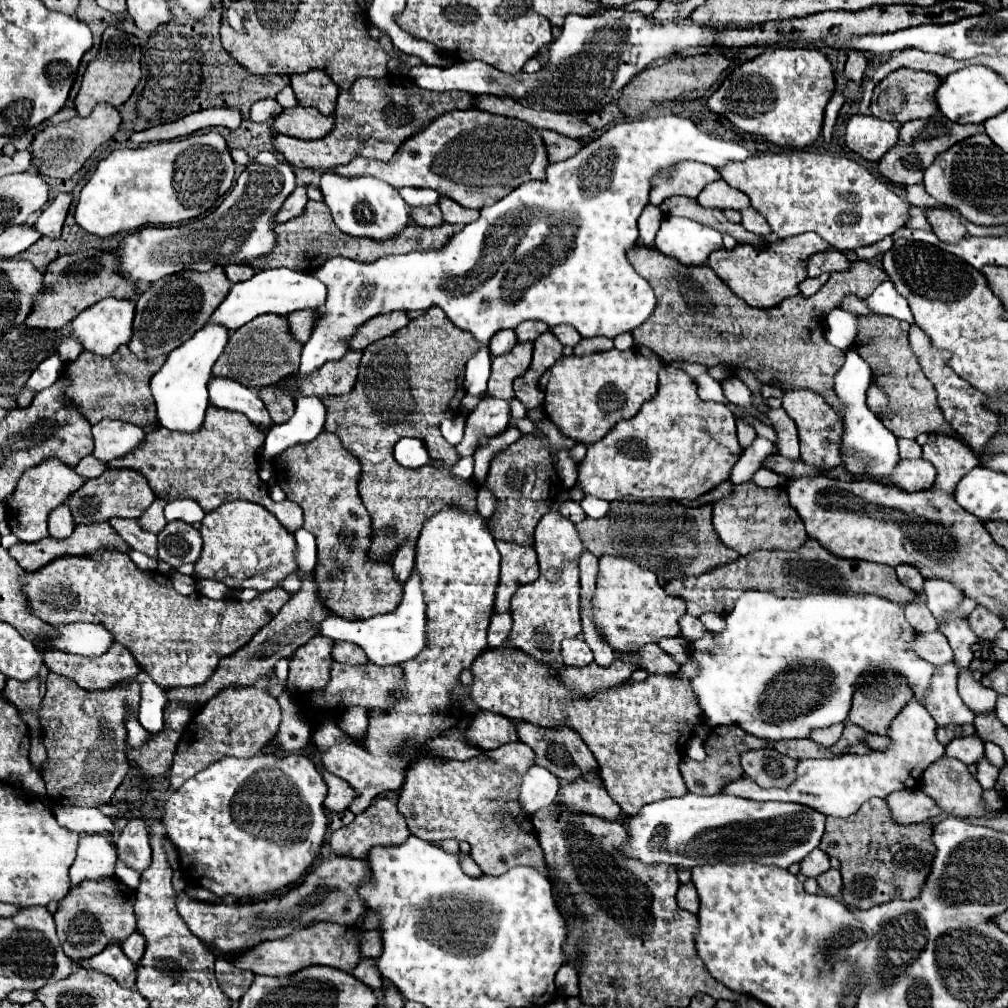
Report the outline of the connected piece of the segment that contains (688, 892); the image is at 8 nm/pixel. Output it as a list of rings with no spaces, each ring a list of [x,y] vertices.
[[[692,882],[680,884],[676,900],[678,900],[678,906],[680,906],[682,910],[686,910],[686,912],[690,912],[690,914],[696,914],[696,912],[698,912],[700,900],[698,900],[698,892],[696,892],[696,888],[694,888]]]

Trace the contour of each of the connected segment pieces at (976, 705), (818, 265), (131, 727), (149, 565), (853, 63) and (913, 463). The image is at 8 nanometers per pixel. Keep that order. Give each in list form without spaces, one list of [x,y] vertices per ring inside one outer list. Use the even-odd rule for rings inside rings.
[[[962,670],[960,680],[958,680],[958,692],[964,704],[974,712],[974,714],[984,714],[984,712],[994,712],[996,698],[998,694],[992,692],[990,688],[984,688],[980,682],[974,680],[972,672]]]
[[[826,250],[826,252],[818,252],[808,260],[808,276],[816,278],[822,272],[846,272],[850,270],[850,260],[844,252],[838,250]]]
[[[132,714],[126,716],[126,730],[128,730],[128,746],[132,746],[132,748],[142,746],[150,738],[150,734],[146,732],[146,728],[142,728],[138,724],[138,718],[132,716]]]
[[[130,550],[128,556],[132,558],[132,562],[134,562],[140,570],[152,570],[152,568],[154,568],[154,560],[148,558],[148,556],[142,554],[142,552],[134,552],[134,550]]]
[[[850,52],[848,54],[848,60],[846,60],[846,78],[854,80],[854,82],[860,82],[862,76],[864,76],[864,70],[868,66],[868,58],[862,54],[862,52]]]
[[[900,460],[900,464],[894,470],[894,476],[890,478],[890,484],[908,492],[918,492],[930,488],[934,484],[934,478],[936,468],[928,460]]]

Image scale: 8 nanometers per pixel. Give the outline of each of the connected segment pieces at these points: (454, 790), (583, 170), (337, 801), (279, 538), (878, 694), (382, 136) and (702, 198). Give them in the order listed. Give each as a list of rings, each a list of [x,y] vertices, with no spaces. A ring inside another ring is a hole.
[[[524,742],[504,744],[466,762],[440,762],[420,758],[406,770],[406,782],[400,788],[398,798],[398,812],[406,818],[408,830],[426,842],[438,842],[446,838],[470,842],[472,858],[484,874],[498,876],[514,866],[532,866],[554,882],[552,872],[544,860],[544,852],[536,840],[532,820],[526,816],[526,812],[522,812],[522,806],[518,804],[518,780],[522,778],[522,772],[526,772],[526,768],[532,768],[534,764],[534,750]]]
[[[658,116],[654,120],[640,118],[632,122],[622,122],[610,128],[608,132],[604,132],[598,140],[588,142],[582,148],[582,152],[578,152],[574,158],[568,158],[558,164],[550,164],[546,168],[544,182],[526,182],[518,186],[518,190],[498,200],[494,206],[482,208],[478,220],[466,224],[458,234],[454,234],[444,250],[386,256],[372,264],[334,257],[318,268],[318,272],[313,273],[316,278],[312,274],[296,272],[290,268],[260,270],[250,280],[234,284],[230,288],[230,294],[210,316],[208,326],[204,326],[188,342],[172,350],[164,366],[152,376],[150,390],[158,408],[158,420],[168,430],[196,432],[202,426],[208,408],[206,386],[208,380],[212,378],[212,366],[228,342],[226,330],[238,330],[256,316],[270,312],[286,316],[302,308],[320,308],[326,302],[320,310],[318,322],[312,328],[310,340],[302,348],[300,374],[310,374],[328,360],[344,358],[346,352],[350,352],[350,344],[348,344],[350,338],[358,332],[358,328],[366,320],[378,314],[390,314],[394,310],[410,312],[410,310],[428,310],[432,306],[438,306],[458,328],[472,332],[474,338],[482,344],[478,354],[472,356],[466,364],[466,378],[463,383],[466,392],[474,396],[486,390],[486,382],[490,376],[488,342],[498,330],[516,328],[524,320],[542,320],[550,328],[558,324],[570,324],[584,338],[594,338],[594,336],[616,338],[622,332],[630,332],[652,314],[656,304],[652,286],[634,272],[632,264],[626,258],[626,250],[638,242],[636,220],[642,208],[648,204],[650,180],[654,172],[660,172],[682,160],[696,160],[710,166],[724,166],[730,160],[746,160],[746,156],[750,154],[744,146],[708,136],[700,132],[696,124],[688,118]],[[584,198],[590,198],[590,204],[582,204]]]
[[[324,772],[324,780],[328,784],[328,796],[324,800],[324,806],[328,810],[332,810],[332,812],[344,812],[344,810],[348,810],[350,802],[356,798],[354,790],[342,778],[336,778],[330,772]]]
[[[234,500],[234,502],[224,502],[220,508],[208,512],[200,524],[200,534],[204,540],[204,548],[202,548],[202,556],[196,560],[194,564],[194,578],[204,580],[220,580],[224,582],[228,588],[254,588],[258,592],[266,592],[274,586],[278,586],[286,576],[290,576],[292,572],[298,570],[296,562],[294,562],[294,534],[288,532],[274,514],[270,514],[264,506],[254,504],[254,502],[242,502],[242,500]]]
[[[874,668],[870,672],[864,672],[862,678],[858,680],[856,692],[852,696],[852,708],[850,708],[848,720],[852,724],[862,726],[866,732],[886,734],[894,716],[898,716],[904,704],[908,704],[912,698],[914,698],[914,692],[910,692],[910,684],[906,684],[904,676],[898,676],[898,672],[894,670]]]
[[[406,76],[358,78],[352,84],[350,90],[340,92],[336,112],[334,112],[334,128],[332,128],[330,134],[326,134],[324,138],[318,138],[318,140],[300,140],[300,138],[284,136],[284,134],[276,134],[274,144],[282,152],[282,156],[296,168],[332,170],[336,166],[348,164],[356,156],[376,158],[376,160],[388,162],[394,156],[394,152],[398,150],[398,146],[404,140],[408,140],[410,136],[414,136],[416,132],[420,132],[422,126],[428,126],[436,116],[442,116],[444,112],[458,110],[458,108],[462,108],[462,110],[474,108],[474,96],[470,96],[468,92],[432,92],[432,90],[424,90],[424,88],[418,88],[416,84],[412,84],[412,80],[406,78]]]
[[[722,180],[710,182],[696,200],[698,200],[698,204],[702,204],[706,208],[718,208],[718,210],[726,210],[726,208],[744,210],[750,206],[750,198],[744,192],[740,192],[732,186],[726,186],[726,182],[722,182]]]

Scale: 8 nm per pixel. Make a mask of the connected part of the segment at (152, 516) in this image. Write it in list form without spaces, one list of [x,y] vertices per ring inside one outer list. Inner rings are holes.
[[[156,498],[154,504],[146,510],[146,514],[138,520],[138,524],[144,528],[144,530],[150,530],[154,534],[158,534],[164,526],[166,526],[166,518],[164,518],[164,506],[166,506],[166,500],[162,498]]]

